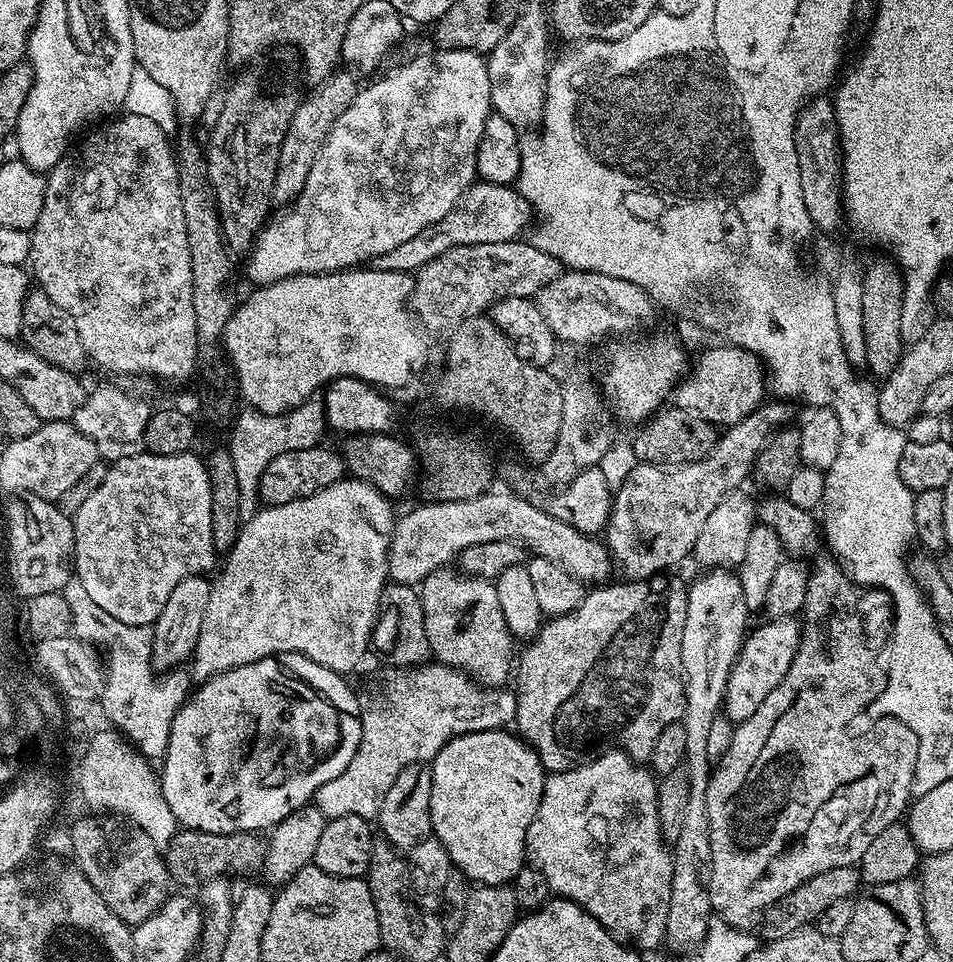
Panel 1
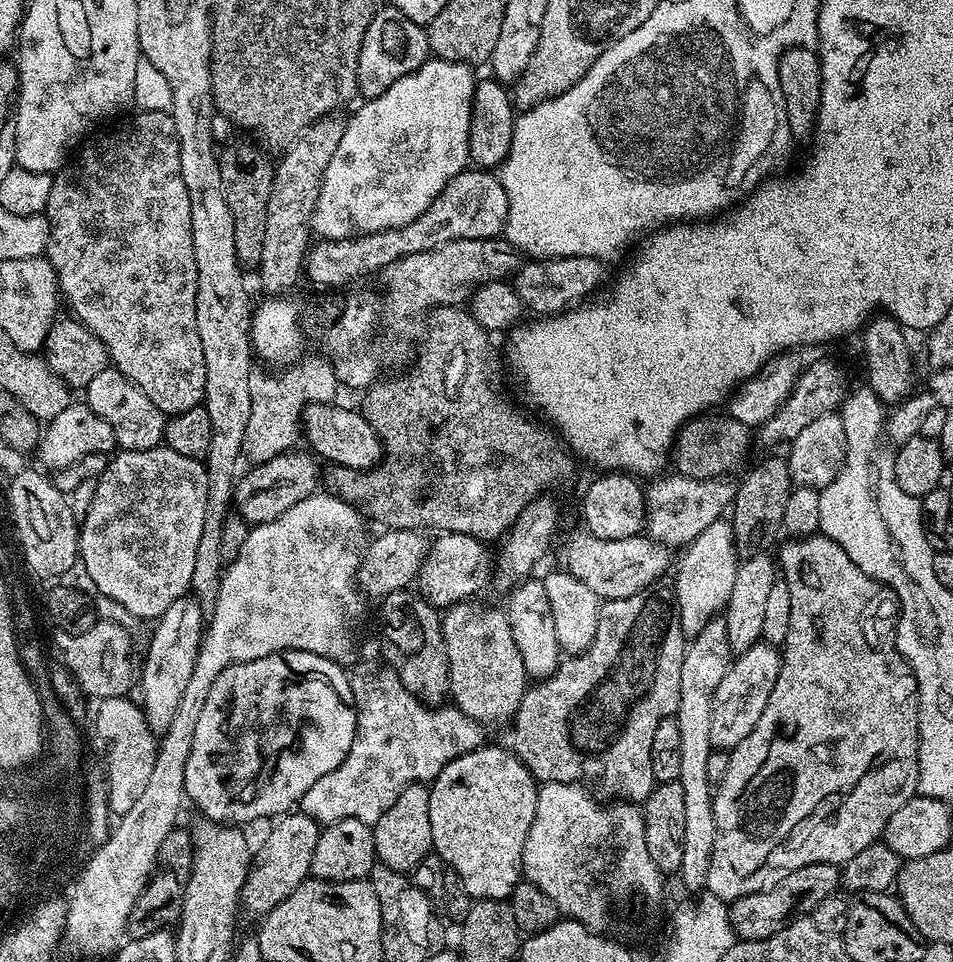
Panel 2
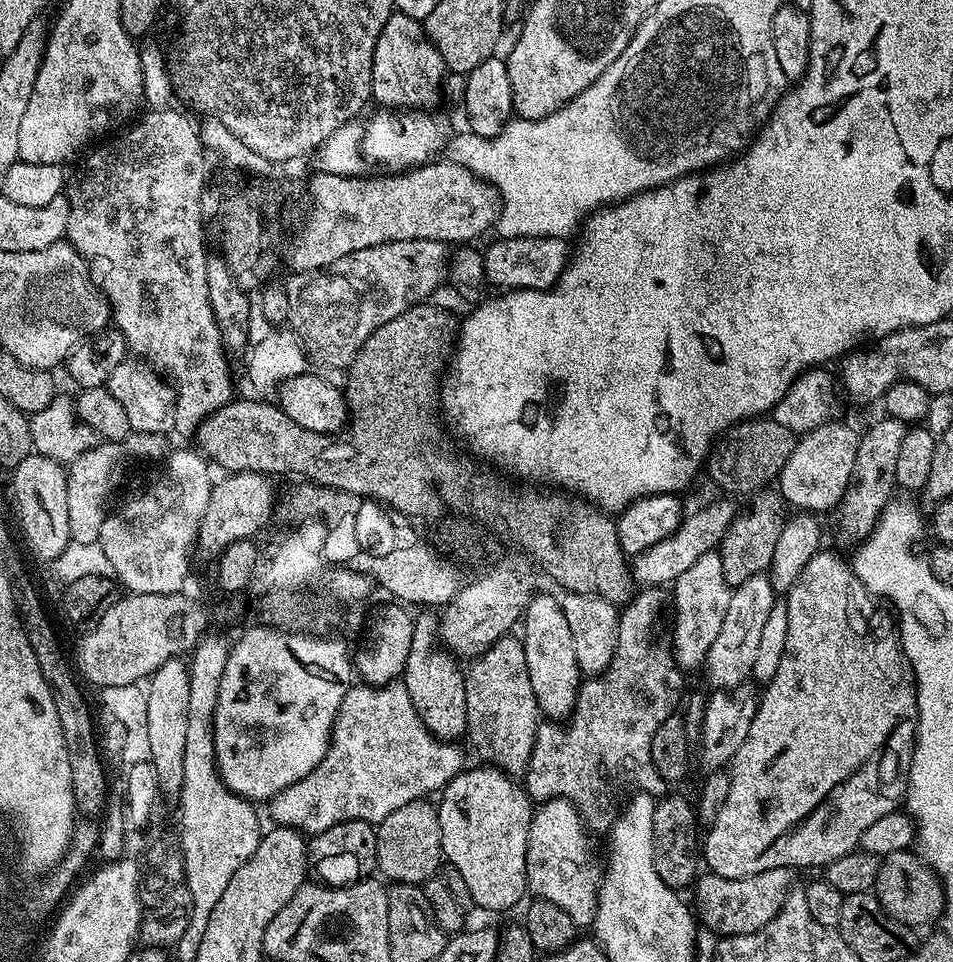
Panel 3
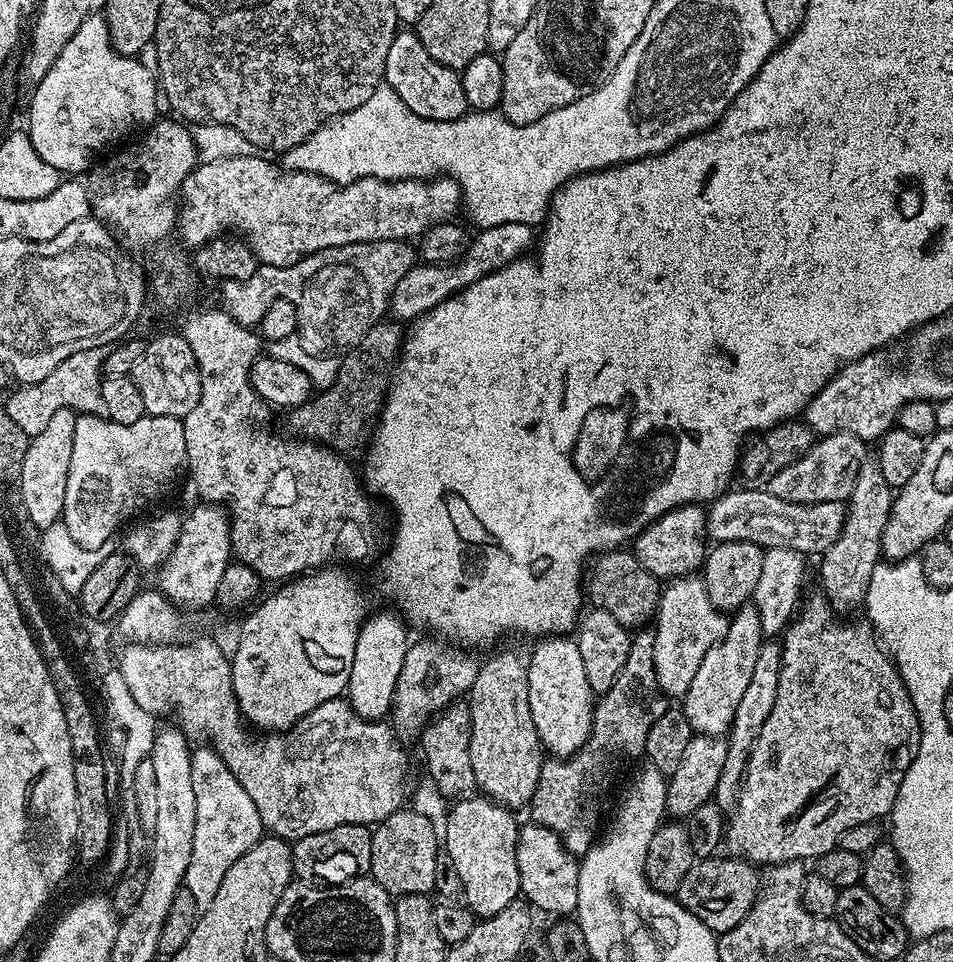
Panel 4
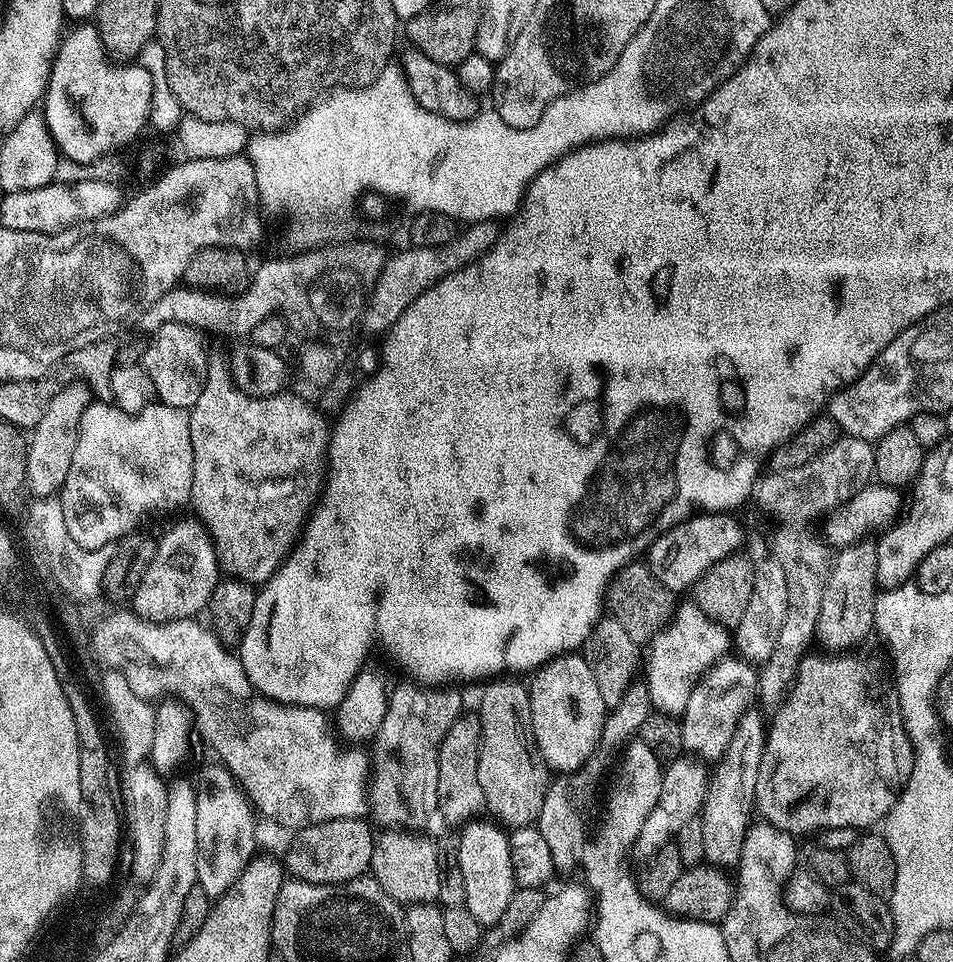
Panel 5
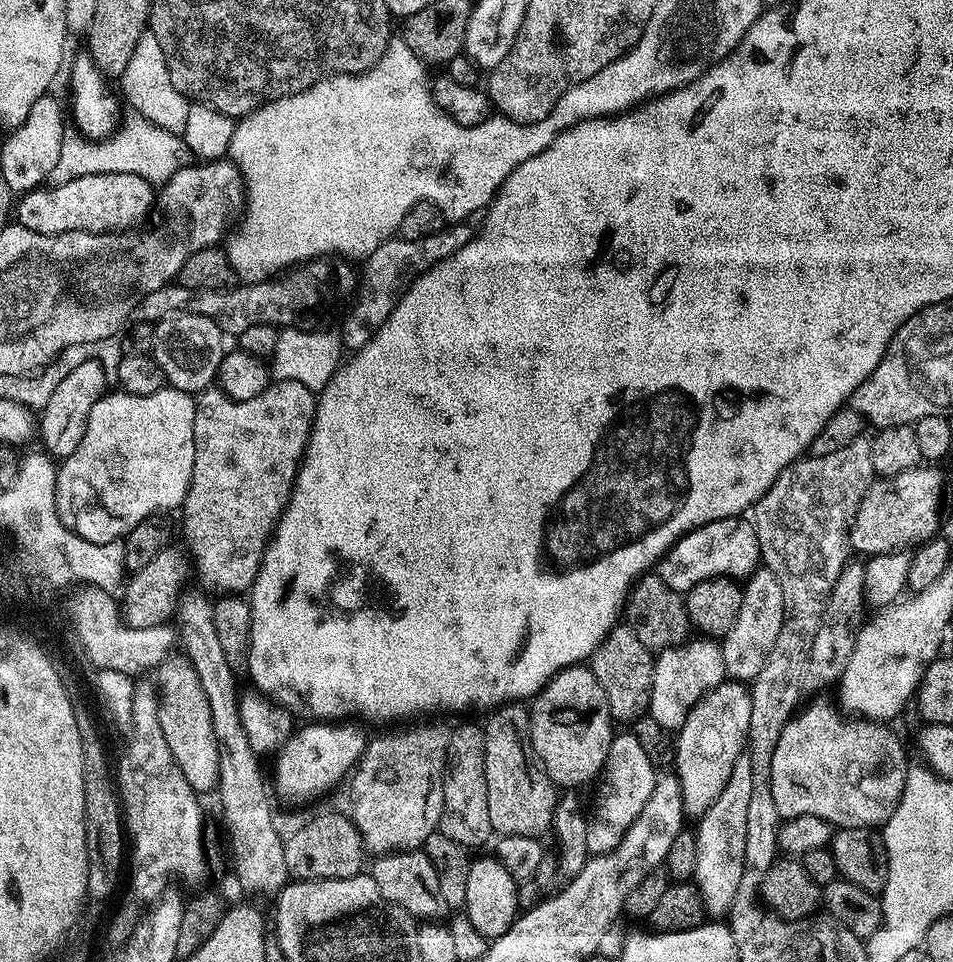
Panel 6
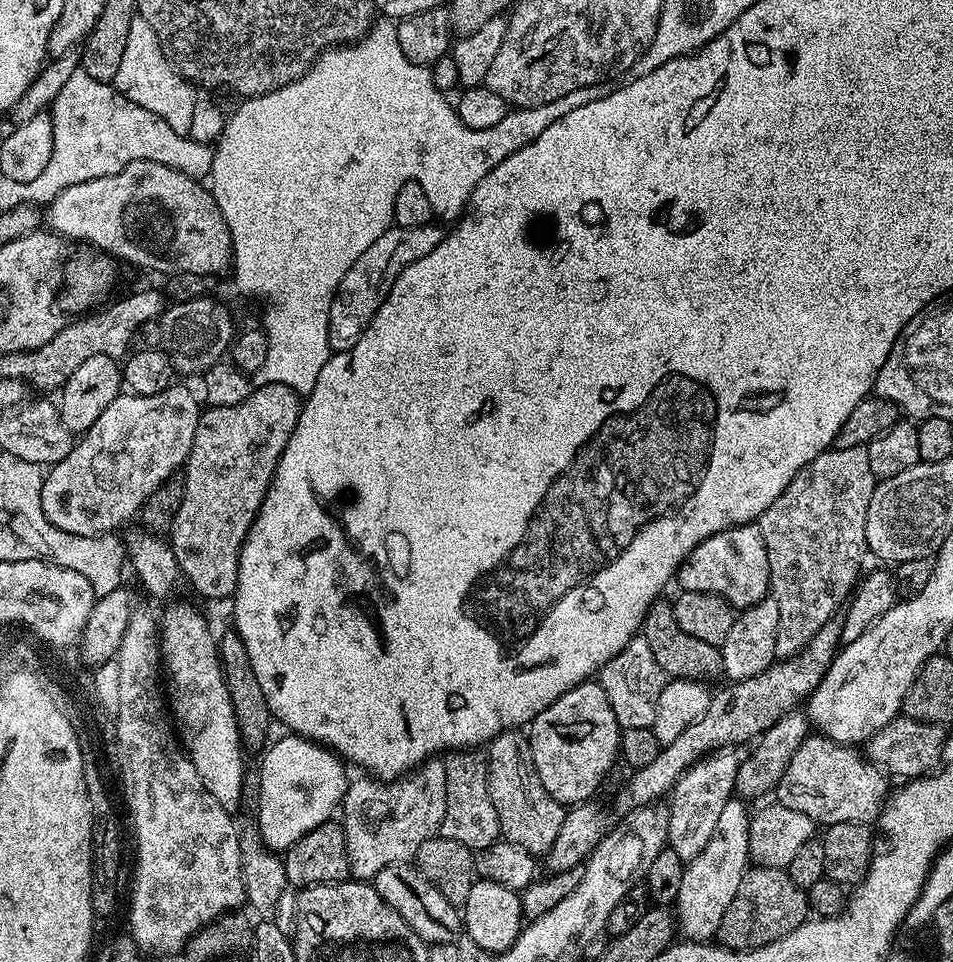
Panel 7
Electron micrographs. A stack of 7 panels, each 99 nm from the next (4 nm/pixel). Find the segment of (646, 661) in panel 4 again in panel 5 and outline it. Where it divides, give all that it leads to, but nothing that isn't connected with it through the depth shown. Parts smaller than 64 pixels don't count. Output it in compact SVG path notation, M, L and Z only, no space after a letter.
M638 682L629 688L617 708L611 709L604 717L604 735L600 738L600 746L591 760L577 772L565 772L557 775L546 790L546 798L542 802L542 814L537 818L535 827L539 828L542 838L546 838L546 847L550 849L550 862L553 873L568 876L580 868L580 859L584 843L590 838L588 819L592 816L592 807L596 804L596 787L600 784L600 771L608 764L612 755L623 749L629 740L639 733L642 722L654 711L652 699L648 693L647 683Z

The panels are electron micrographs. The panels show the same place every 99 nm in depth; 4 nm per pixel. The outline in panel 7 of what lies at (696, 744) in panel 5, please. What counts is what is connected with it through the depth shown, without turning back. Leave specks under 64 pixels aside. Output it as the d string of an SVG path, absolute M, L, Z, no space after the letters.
M735 747L715 749L703 756L680 775L672 788L668 805L667 847L678 854L683 862L693 860L710 842L714 825L722 814L722 806L733 799L736 792L736 779L740 769L741 753Z

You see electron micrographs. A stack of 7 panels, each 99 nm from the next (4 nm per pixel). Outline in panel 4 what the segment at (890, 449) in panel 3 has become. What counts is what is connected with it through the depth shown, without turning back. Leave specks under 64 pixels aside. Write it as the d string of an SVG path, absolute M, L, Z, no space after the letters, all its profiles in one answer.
M865 459L864 465L858 470L856 485L852 495L846 501L846 515L844 525L834 542L822 554L824 560L820 564L820 580L824 583L822 589L833 609L840 614L859 609L864 603L868 587L870 586L870 574L874 574L876 565L881 563L882 530L886 530L888 515L892 509L894 490L882 478L882 470L875 459Z

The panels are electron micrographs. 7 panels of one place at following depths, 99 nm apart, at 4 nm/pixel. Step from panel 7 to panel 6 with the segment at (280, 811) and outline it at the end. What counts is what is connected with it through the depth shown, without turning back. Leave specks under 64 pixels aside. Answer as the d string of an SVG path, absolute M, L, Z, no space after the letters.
M310 722L312 724L300 729L295 729L287 740L282 743L277 751L277 758L274 764L274 778L272 786L275 795L288 802L308 802L326 793L332 786L336 785L343 777L355 767L357 761L363 755L367 747L366 736L354 726L346 722Z

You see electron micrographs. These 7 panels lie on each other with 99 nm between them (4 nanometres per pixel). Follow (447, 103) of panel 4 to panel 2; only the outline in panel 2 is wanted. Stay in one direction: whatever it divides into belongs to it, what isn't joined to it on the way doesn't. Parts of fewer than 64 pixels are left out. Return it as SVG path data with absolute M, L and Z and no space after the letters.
M385 6L374 14L366 34L362 38L362 50L358 54L358 82L356 87L364 100L378 98L395 82L418 70L430 59L428 34L423 24L415 24L398 9Z

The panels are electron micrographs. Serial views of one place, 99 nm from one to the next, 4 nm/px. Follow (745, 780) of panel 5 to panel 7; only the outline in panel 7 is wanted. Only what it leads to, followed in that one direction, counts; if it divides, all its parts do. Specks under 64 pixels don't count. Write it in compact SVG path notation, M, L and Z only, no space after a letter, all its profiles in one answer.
M739 798L728 800L726 806L722 806L722 814L714 825L714 834L710 834L710 842L706 842L706 848L684 865L674 915L679 935L689 941L708 942L715 937L718 926L722 926L722 914L726 914L734 894L738 894L738 886L742 886L742 878L750 864L748 808L749 805Z

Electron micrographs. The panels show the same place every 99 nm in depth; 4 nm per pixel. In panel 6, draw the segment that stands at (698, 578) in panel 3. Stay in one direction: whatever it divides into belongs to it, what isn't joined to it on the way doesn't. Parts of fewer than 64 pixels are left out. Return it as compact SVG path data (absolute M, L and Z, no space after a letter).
M696 638L689 642L677 645L675 648L663 649L654 660L654 678L652 679L652 689L650 690L650 702L648 703L647 715L658 722L665 730L679 730L686 722L690 710L706 695L710 690L714 690L718 685L725 683L726 673L724 671L724 659L720 644L712 638Z

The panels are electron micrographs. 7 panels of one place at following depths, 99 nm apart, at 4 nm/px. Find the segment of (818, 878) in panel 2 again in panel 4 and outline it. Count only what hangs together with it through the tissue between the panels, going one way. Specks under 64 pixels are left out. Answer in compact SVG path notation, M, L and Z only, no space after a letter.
M743 858L697 859L690 866L686 878L682 878L682 886L674 893L675 899L694 918L701 920L714 933L729 932L746 918L746 914L754 906L762 887L762 876L749 861Z

